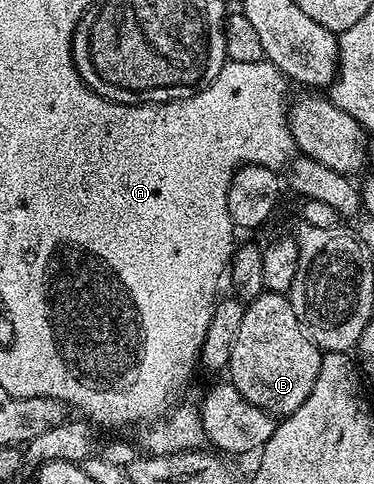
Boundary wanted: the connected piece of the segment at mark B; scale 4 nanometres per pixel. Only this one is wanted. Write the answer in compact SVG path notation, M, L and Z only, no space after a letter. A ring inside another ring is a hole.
M264 290L243 313L243 326L239 328L235 350L231 353L227 379L251 405L274 417L284 417L295 413L295 409L307 401L315 377L319 377L322 354L321 348L302 327L299 317L295 317L288 294Z

